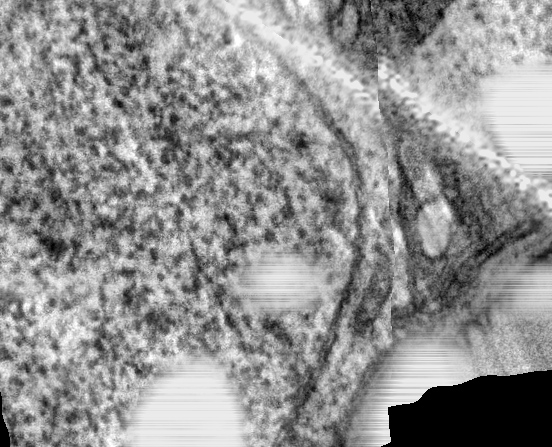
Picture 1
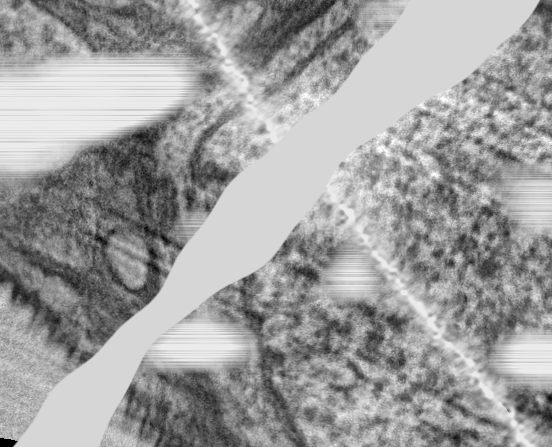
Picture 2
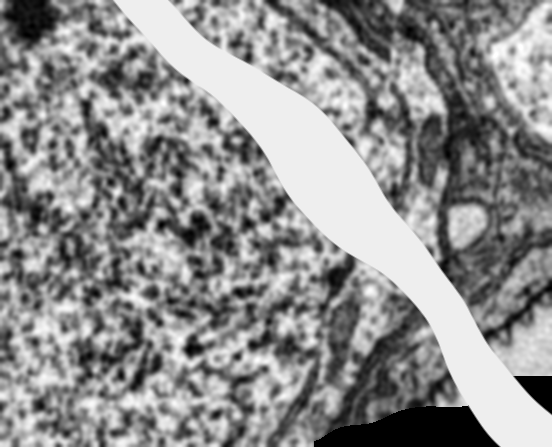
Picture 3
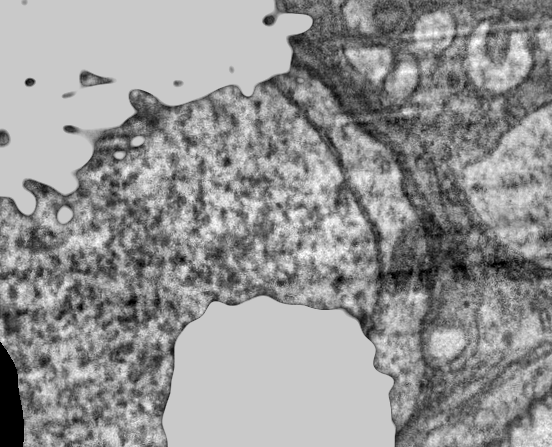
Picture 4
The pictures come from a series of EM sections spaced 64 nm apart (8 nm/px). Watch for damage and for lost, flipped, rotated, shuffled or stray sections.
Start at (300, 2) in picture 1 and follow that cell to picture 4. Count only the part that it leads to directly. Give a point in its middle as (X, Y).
(374, 60)

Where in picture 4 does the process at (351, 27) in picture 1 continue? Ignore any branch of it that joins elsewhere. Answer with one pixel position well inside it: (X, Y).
(402, 82)

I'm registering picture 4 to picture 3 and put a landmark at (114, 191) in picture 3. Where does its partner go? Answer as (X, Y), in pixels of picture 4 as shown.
(128, 230)

